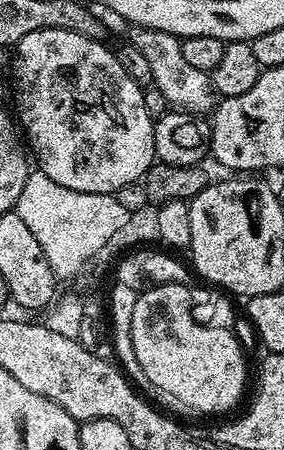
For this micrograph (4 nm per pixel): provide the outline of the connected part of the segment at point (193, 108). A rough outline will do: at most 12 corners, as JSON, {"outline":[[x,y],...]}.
{"outline":[[131,26],[149,78],[169,106],[209,116],[216,92],[182,52],[182,39]]}

